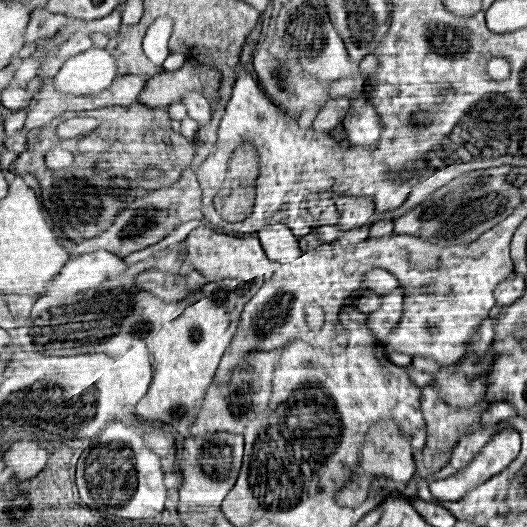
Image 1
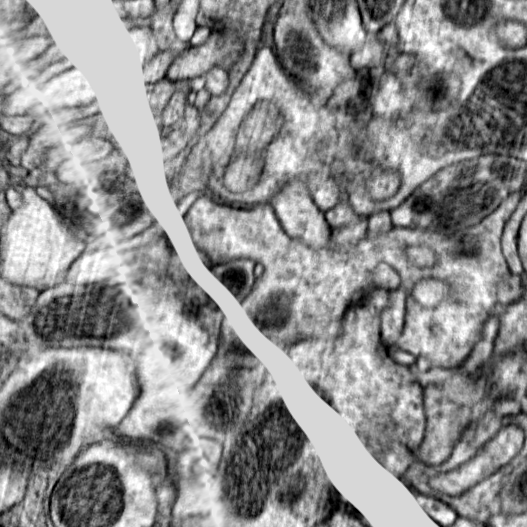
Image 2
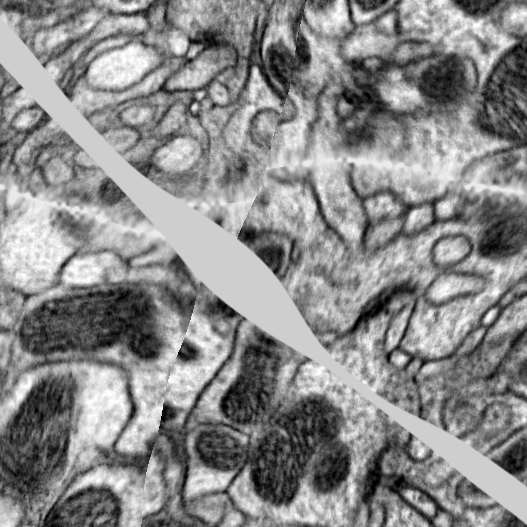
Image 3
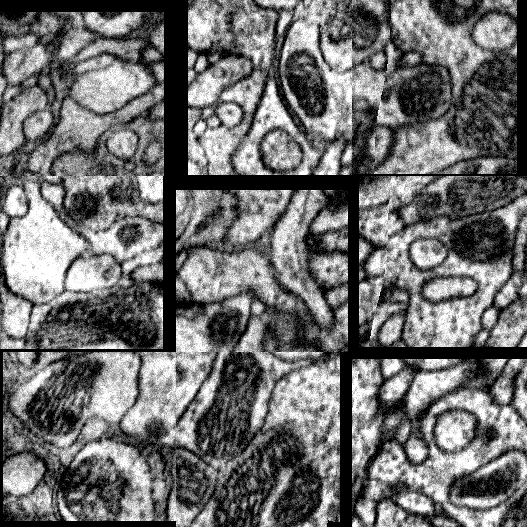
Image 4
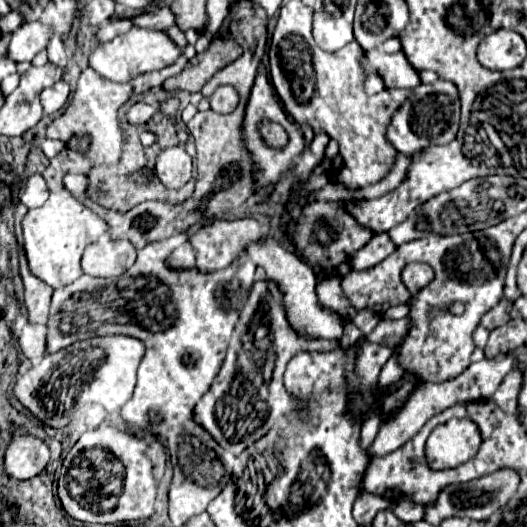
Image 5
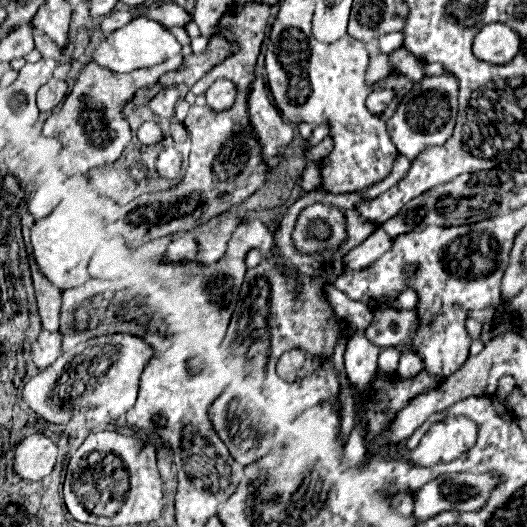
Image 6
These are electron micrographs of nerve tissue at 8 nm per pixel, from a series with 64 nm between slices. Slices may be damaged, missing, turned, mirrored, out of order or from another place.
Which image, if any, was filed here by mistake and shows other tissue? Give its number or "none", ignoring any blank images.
none

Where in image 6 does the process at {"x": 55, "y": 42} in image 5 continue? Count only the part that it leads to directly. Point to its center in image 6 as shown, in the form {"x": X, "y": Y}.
{"x": 45, "y": 45}

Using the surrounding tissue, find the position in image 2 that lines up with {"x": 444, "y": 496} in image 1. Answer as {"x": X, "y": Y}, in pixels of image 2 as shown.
{"x": 444, "y": 490}

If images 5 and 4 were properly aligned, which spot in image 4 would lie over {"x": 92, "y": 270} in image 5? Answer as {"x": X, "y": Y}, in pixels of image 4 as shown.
{"x": 77, "y": 284}

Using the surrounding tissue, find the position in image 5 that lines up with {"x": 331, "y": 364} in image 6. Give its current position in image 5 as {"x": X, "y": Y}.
{"x": 335, "y": 369}

